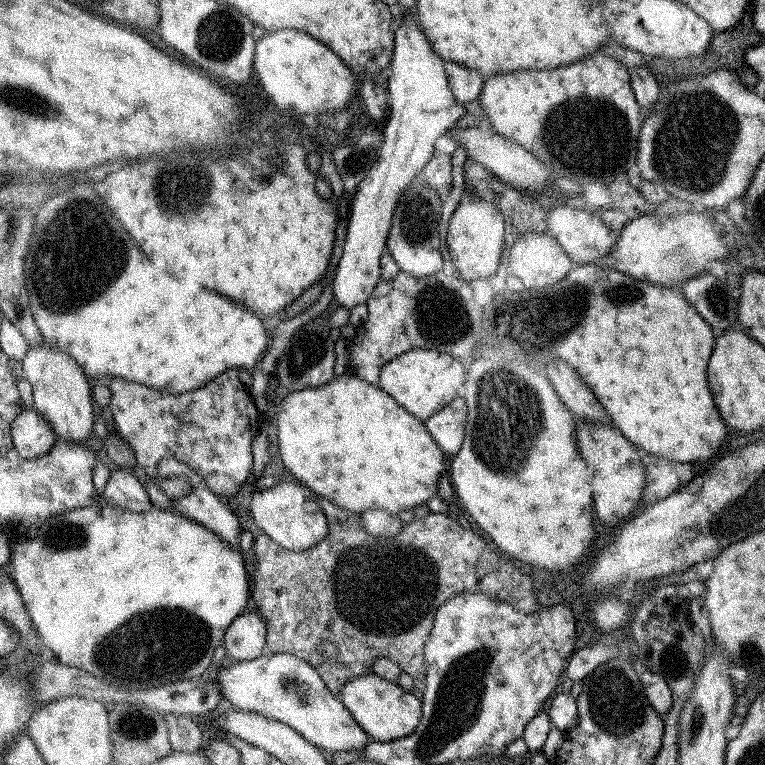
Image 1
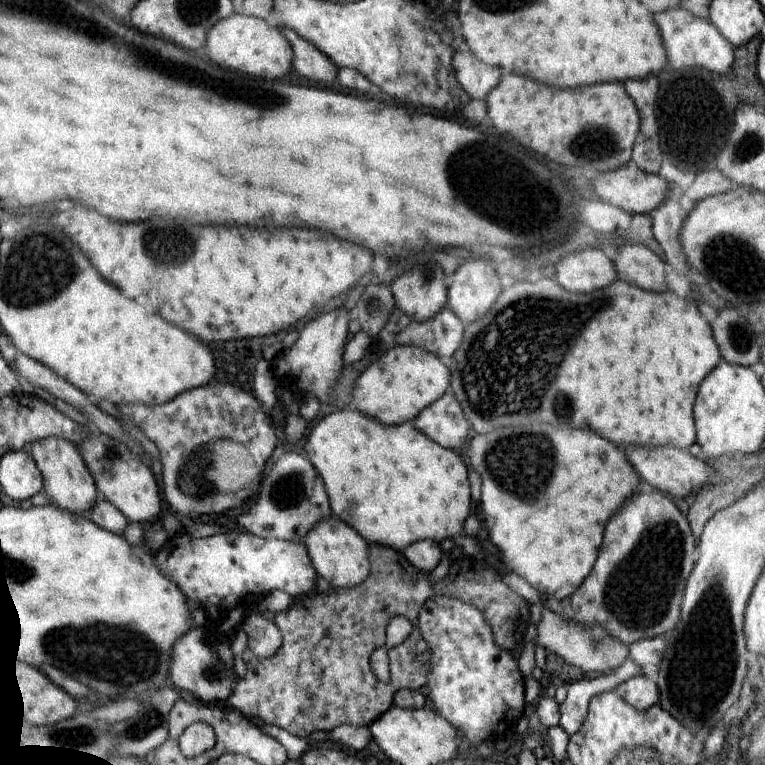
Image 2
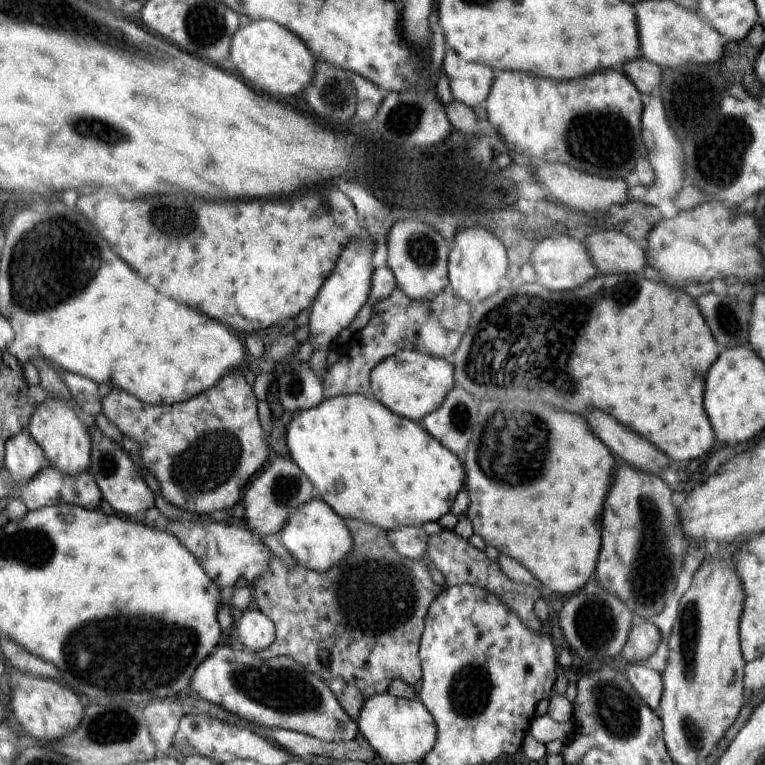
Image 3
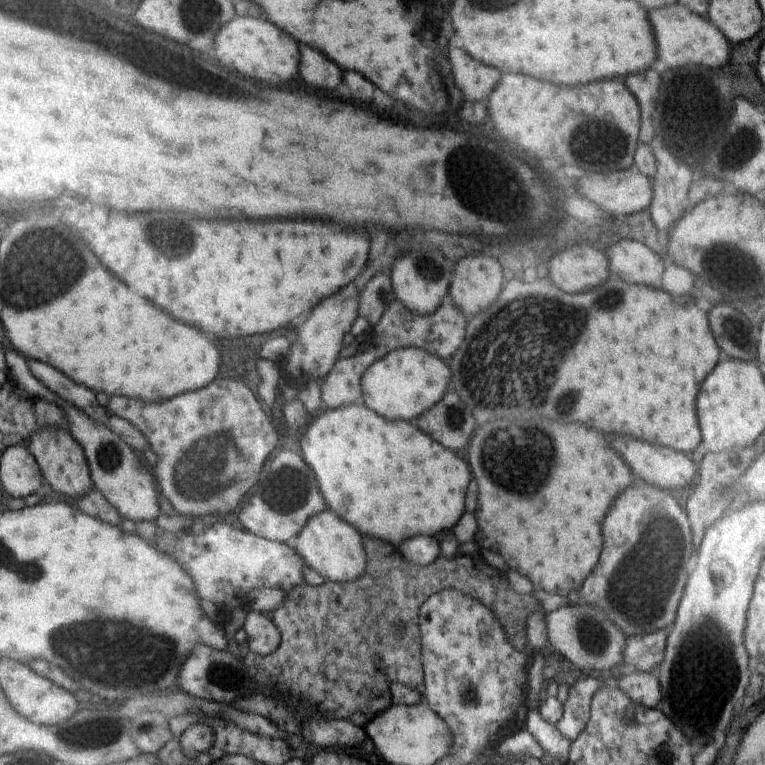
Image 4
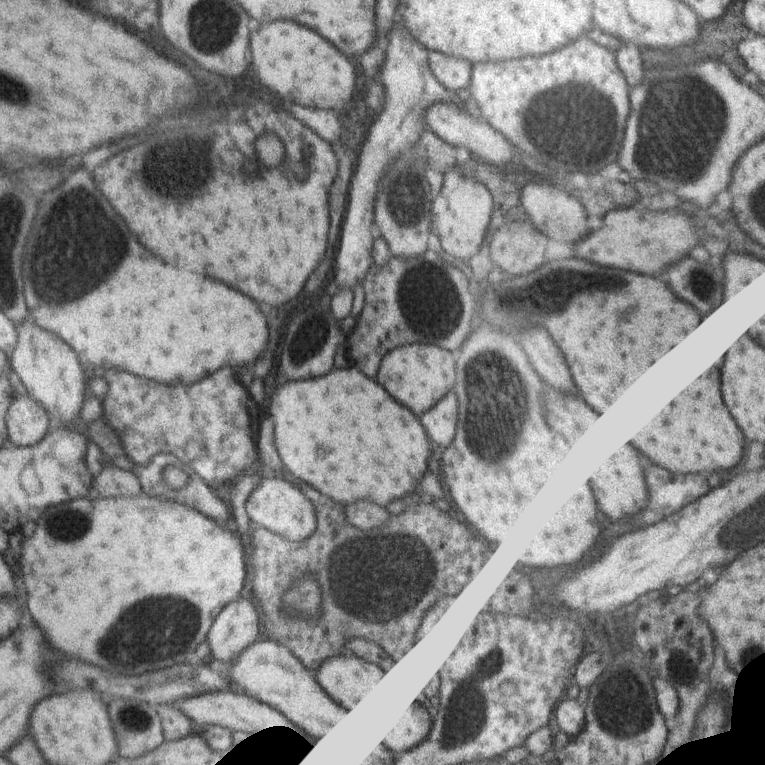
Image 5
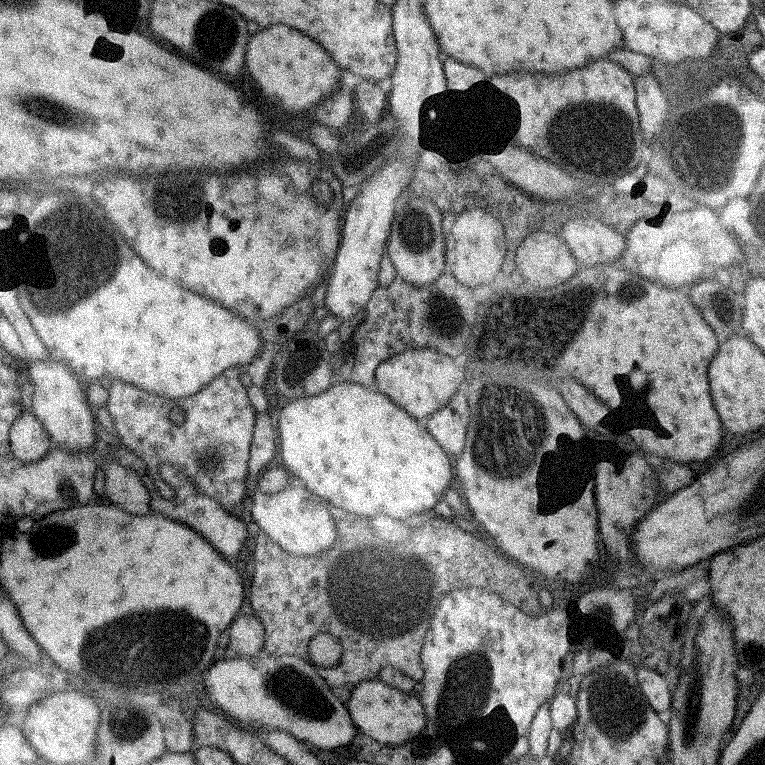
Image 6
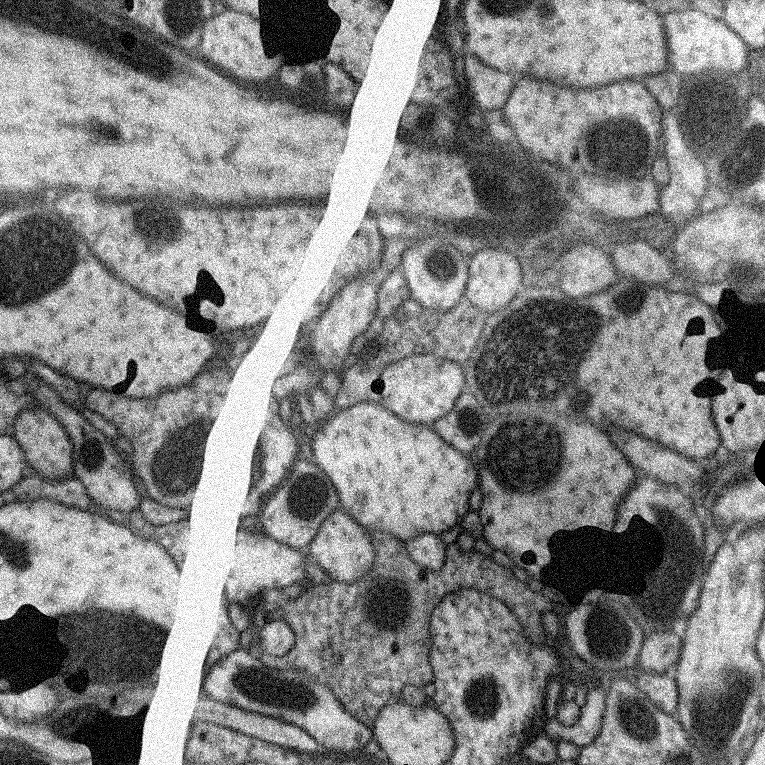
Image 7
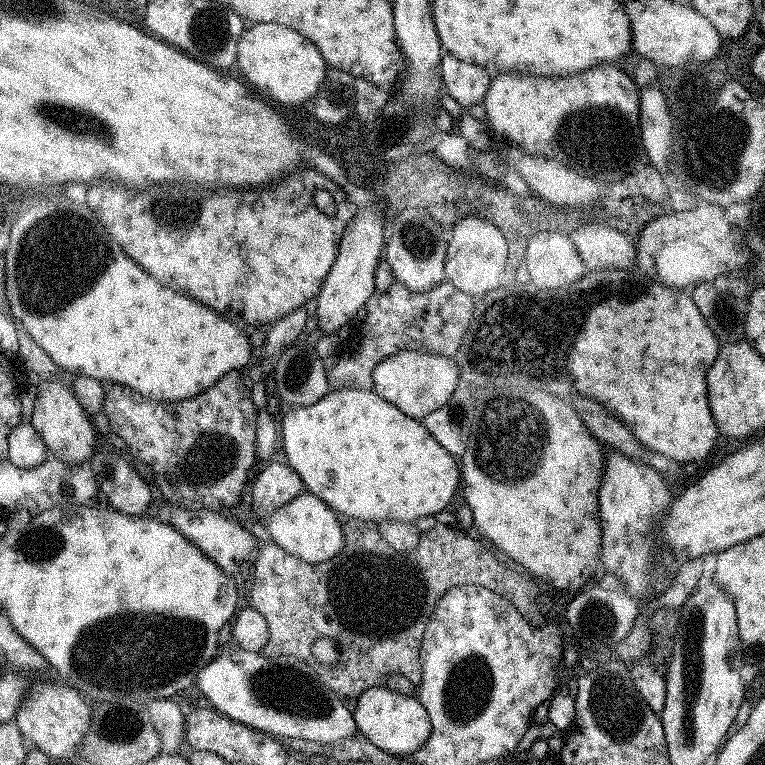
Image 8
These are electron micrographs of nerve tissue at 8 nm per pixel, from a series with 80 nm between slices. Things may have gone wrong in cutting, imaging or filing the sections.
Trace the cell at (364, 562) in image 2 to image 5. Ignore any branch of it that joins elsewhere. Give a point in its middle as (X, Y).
(275, 505)

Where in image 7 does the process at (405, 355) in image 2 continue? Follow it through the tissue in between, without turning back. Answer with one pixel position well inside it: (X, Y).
(421, 389)

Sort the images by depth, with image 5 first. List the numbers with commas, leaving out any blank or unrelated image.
5, 1, 6, 8, 3, 7, 4, 2

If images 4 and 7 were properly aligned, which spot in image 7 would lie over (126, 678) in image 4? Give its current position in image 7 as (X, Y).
(105, 671)

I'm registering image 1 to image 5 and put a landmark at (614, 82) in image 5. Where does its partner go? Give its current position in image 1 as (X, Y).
(622, 90)

